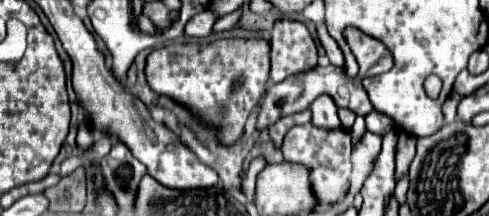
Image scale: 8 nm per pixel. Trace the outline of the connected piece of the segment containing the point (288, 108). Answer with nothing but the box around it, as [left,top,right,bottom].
[255,66,373,130]

